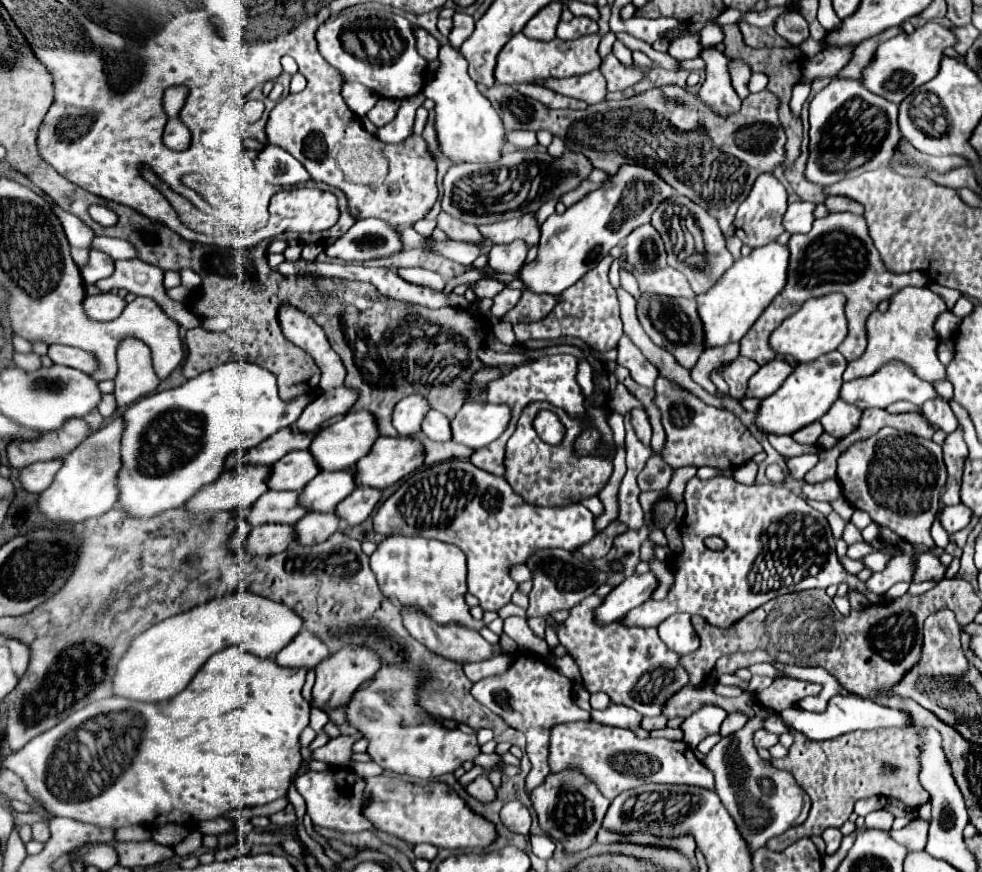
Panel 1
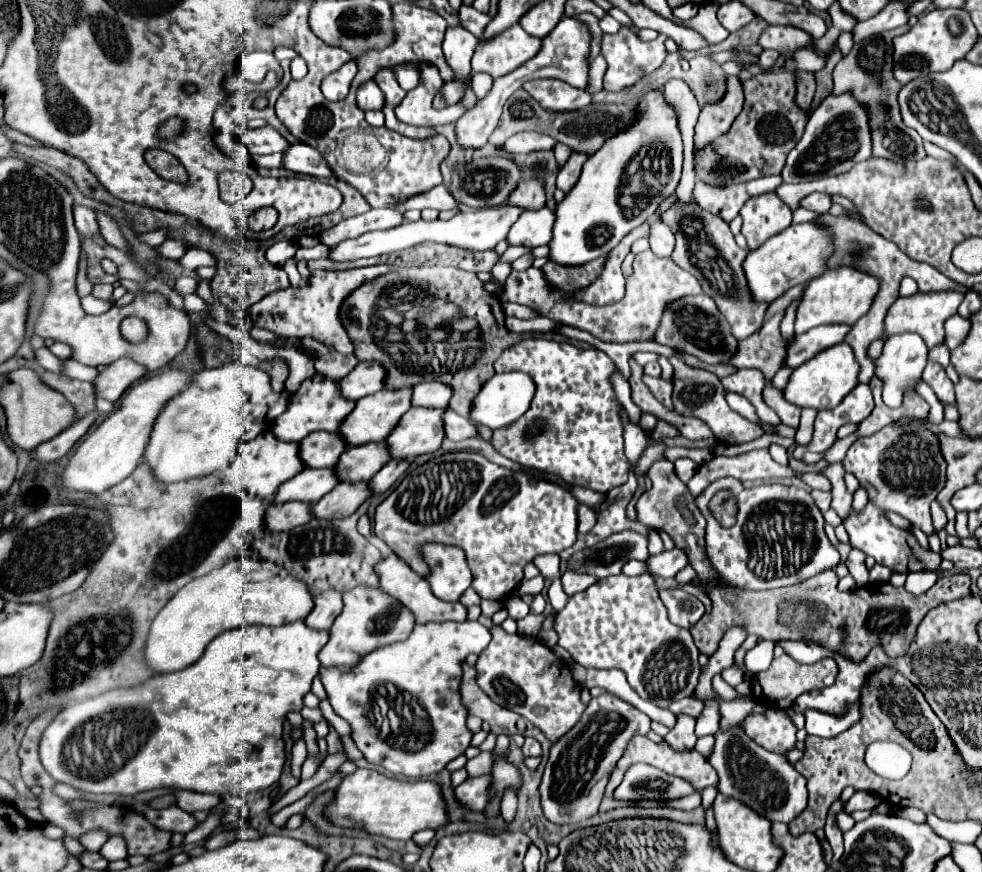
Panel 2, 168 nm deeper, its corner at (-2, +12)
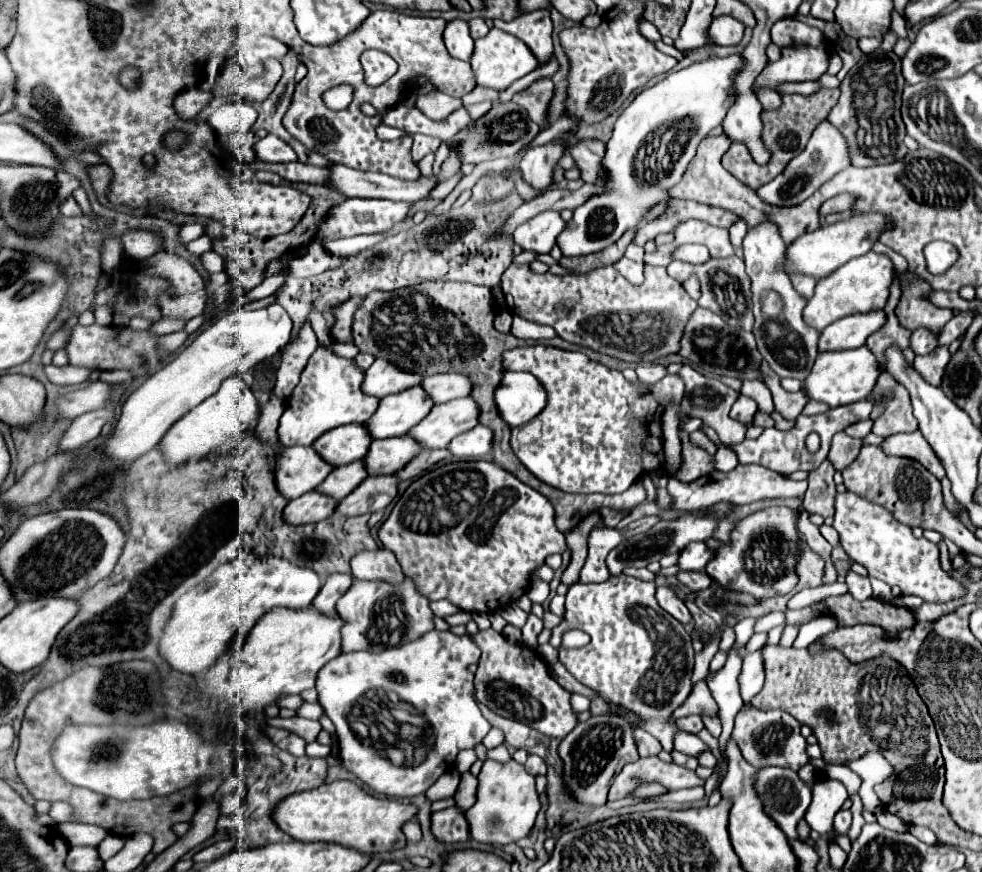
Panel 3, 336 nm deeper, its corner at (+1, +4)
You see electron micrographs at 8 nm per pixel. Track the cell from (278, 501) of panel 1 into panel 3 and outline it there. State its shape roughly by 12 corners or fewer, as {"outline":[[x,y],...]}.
{"outline":[[357,460],[335,468],[317,488],[343,500],[369,476]]}

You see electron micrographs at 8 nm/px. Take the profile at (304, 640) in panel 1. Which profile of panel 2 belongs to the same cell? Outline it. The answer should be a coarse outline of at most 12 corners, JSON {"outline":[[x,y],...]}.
{"outline":[[336,590],[314,598],[306,616],[308,628],[328,632],[342,612],[342,594]]}

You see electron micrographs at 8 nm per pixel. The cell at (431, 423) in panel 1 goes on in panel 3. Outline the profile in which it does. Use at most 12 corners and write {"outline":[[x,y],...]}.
{"outline":[[477,424],[453,438],[457,458],[481,458],[491,452],[493,430]]}

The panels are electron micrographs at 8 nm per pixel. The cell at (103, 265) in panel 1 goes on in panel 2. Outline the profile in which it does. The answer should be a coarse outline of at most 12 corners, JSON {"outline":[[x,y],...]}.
{"outline":[[74,206],[80,236],[98,236],[96,212]]}

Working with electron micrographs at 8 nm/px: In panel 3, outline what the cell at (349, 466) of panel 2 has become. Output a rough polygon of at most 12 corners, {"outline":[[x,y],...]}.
{"outline":[[413,436],[373,440],[365,456],[371,476],[395,474],[423,446]]}

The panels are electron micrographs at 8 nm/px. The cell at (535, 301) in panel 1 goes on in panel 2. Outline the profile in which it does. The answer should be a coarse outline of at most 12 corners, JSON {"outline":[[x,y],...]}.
{"outline":[[604,256],[572,268],[546,262],[542,272],[550,288],[574,292],[600,274]]}

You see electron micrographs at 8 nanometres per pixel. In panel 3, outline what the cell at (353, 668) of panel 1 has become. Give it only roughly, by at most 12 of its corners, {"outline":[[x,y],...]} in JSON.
{"outline":[[355,580],[337,602],[343,652],[385,650],[433,630],[429,598]]}

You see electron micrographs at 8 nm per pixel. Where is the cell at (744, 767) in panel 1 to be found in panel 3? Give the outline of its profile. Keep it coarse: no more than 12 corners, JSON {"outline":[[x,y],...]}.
{"outline":[[759,770],[765,812],[791,840],[811,804],[797,772]]}

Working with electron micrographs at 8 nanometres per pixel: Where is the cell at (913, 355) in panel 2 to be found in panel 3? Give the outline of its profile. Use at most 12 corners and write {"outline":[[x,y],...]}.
{"outline":[[917,328],[911,336],[915,354],[929,354],[937,346],[935,332]]}

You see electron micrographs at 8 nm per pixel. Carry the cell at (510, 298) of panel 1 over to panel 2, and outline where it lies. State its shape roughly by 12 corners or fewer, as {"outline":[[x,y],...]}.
{"outline":[[652,250],[634,258],[626,296],[590,306],[542,270],[512,272],[500,294],[604,342],[652,340],[664,304],[700,282]]}

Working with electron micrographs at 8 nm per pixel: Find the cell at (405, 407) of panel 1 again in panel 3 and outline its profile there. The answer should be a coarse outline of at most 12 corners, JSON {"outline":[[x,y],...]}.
{"outline":[[455,372],[433,374],[421,386],[435,404],[471,394],[471,380]]}

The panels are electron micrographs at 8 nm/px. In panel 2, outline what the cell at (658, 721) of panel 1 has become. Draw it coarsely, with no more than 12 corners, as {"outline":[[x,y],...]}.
{"outline":[[592,698],[540,780],[550,822],[598,814],[612,768],[650,716]]}

